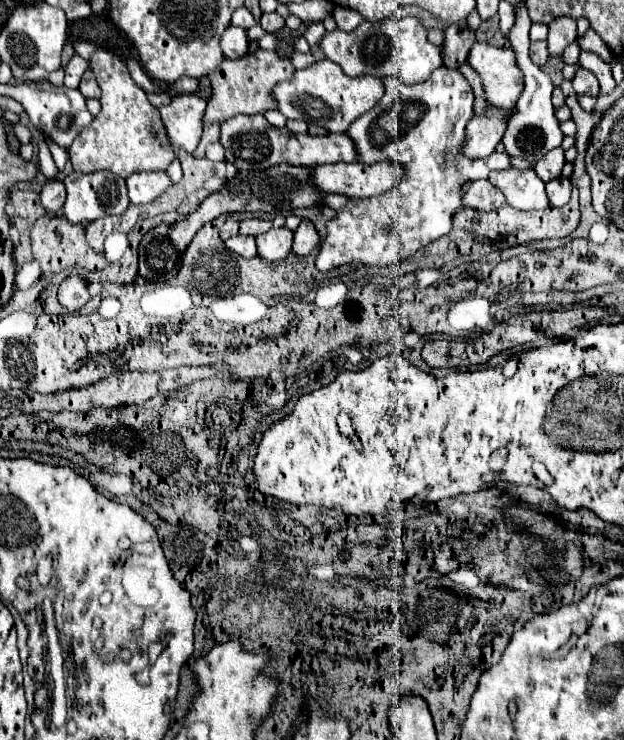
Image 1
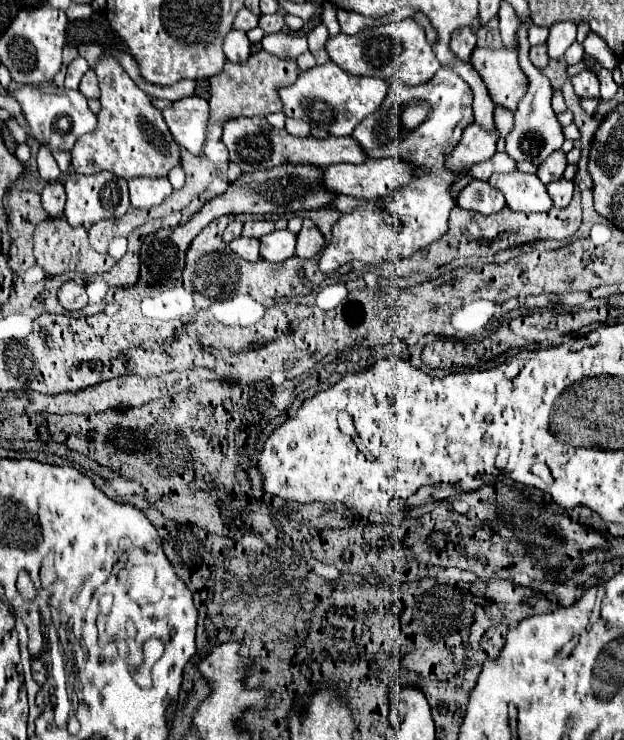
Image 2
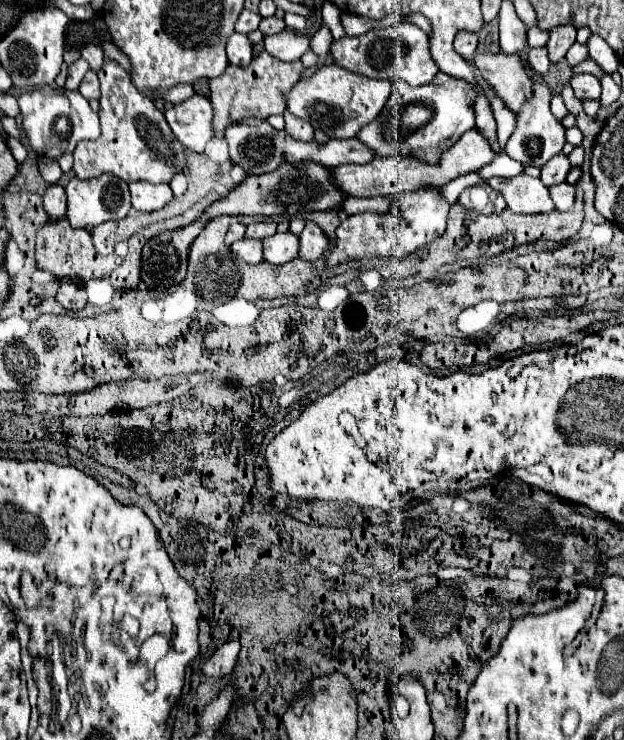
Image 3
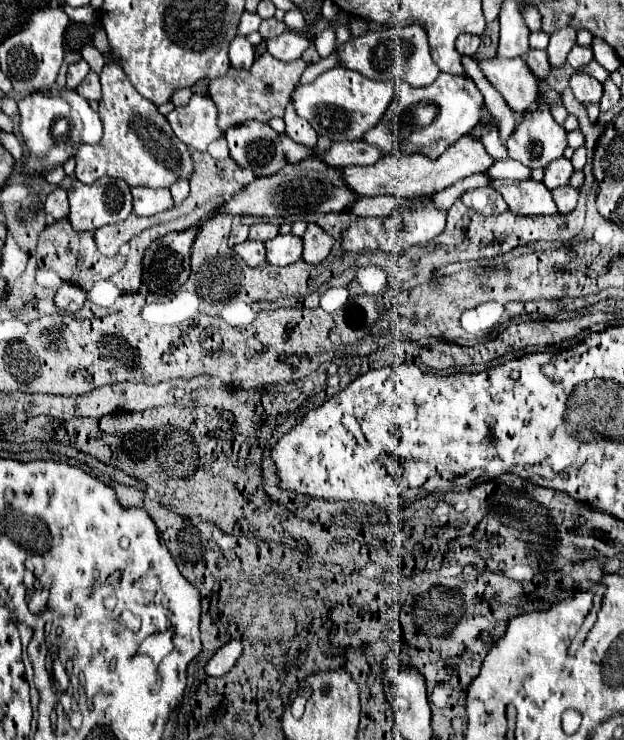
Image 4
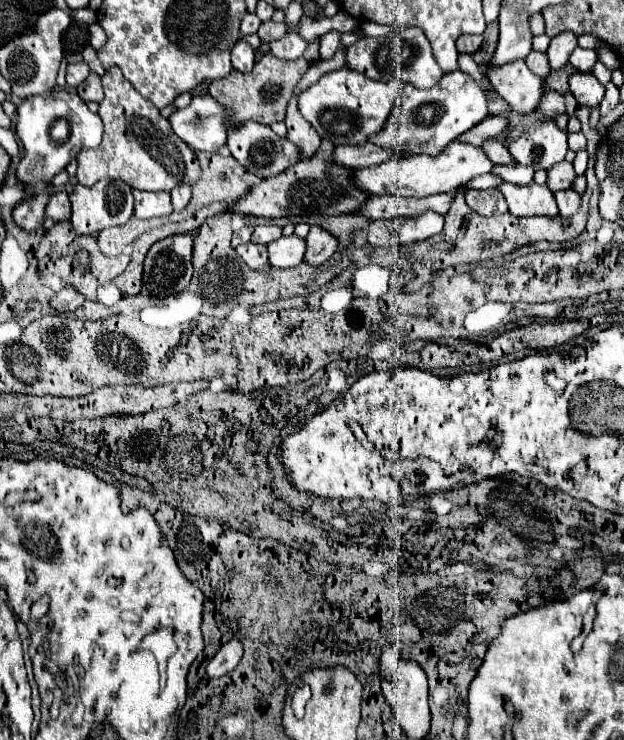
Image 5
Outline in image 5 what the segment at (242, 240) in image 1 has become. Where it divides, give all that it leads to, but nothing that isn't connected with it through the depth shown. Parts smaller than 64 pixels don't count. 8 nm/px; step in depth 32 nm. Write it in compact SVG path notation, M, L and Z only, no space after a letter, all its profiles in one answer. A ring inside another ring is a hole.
M244 244L238 246L236 252L242 256L242 260L252 268L252 270L264 270L268 266L268 250L262 244Z

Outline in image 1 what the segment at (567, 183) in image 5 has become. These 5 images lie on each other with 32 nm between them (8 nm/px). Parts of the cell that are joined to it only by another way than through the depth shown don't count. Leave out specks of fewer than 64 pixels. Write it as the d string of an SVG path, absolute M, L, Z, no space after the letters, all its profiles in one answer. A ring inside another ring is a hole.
M554 148L552 152L548 152L542 160L538 160L534 164L534 170L536 170L538 178L542 178L542 182L548 182L548 180L554 180L556 176L562 176L564 164L566 164L564 150L562 148Z

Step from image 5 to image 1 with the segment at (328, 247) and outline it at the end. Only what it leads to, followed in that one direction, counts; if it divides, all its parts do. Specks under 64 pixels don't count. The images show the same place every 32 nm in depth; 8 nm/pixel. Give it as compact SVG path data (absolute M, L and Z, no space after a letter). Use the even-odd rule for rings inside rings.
M302 218L300 228L294 232L294 246L292 252L298 256L308 256L310 252L320 248L320 234L308 218Z

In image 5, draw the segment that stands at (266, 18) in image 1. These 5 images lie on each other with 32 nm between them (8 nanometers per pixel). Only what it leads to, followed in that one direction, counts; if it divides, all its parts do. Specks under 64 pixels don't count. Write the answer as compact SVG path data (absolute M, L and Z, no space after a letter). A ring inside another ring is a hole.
M262 22L262 26L258 28L258 36L262 40L262 44L270 44L278 38L282 38L286 34L286 24L278 24L278 22Z

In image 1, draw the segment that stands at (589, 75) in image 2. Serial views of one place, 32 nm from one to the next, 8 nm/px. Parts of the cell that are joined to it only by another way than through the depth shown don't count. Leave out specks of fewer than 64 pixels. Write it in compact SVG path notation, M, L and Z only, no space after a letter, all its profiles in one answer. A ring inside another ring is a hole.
M580 68L580 70L576 72L572 84L574 84L576 94L588 94L588 96L598 96L598 94L600 94L596 76L594 76L590 70L586 70L586 68Z

